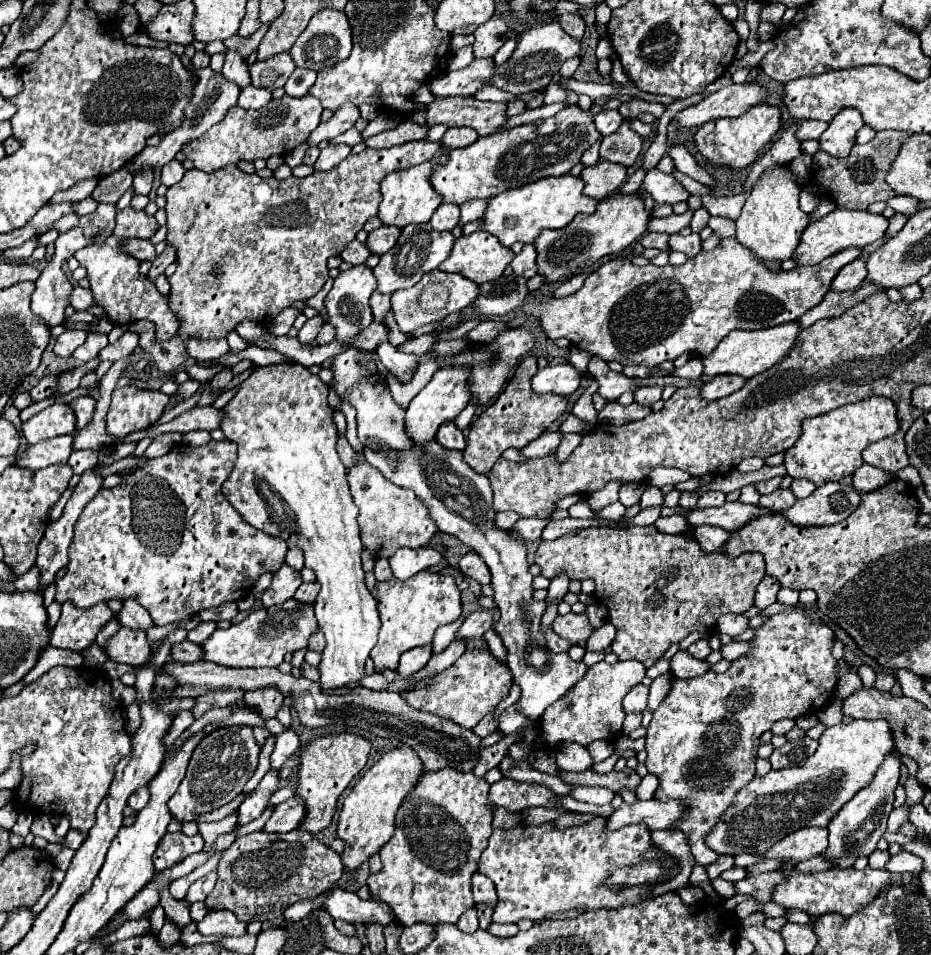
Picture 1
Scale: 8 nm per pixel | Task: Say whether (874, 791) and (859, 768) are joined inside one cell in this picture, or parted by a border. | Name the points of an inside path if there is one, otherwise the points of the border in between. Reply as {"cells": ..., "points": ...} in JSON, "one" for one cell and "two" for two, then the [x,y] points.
{"cells":"two","points":[[828,827],[833,818],[837,817],[841,808],[862,787],[867,786],[871,782],[877,768],[883,763],[885,756],[895,749]]}

